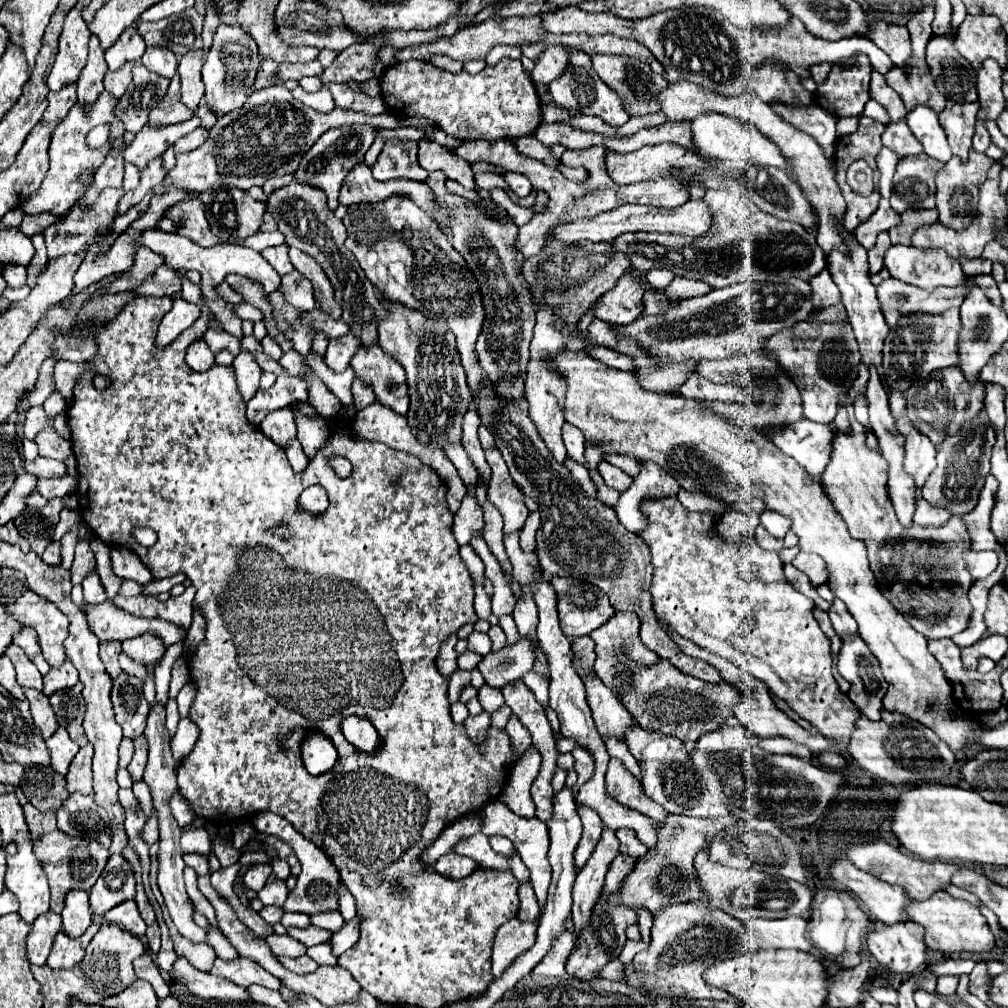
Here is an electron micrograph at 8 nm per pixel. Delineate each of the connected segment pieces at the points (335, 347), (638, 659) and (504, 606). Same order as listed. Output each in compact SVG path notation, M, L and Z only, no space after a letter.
M354 334L330 338L328 350L326 350L326 364L334 372L344 372L350 364L350 358L354 356L354 350L358 350L358 344L360 344L360 340L354 338Z
M616 612L606 624L602 625L602 628L598 628L598 630L594 630L594 634L590 634L592 640L596 642L596 648L594 648L594 652L596 652L594 670L596 670L596 674L602 678L602 682L604 682L618 698L620 698L618 688L624 686L624 682L626 682L626 686L628 686L628 684L630 684L630 678L632 678L630 666L628 666L628 664L622 664L622 662L616 662L616 658L618 658L620 652L626 654L626 656L630 658L630 662L632 662L634 666L640 666L640 668L650 668L650 666L654 666L654 664L658 662L658 654L654 654L652 650L648 650L648 648L640 642L638 632L640 632L640 620L638 620L638 616L636 616L634 612Z
M474 538L470 542L476 550L476 554L482 558L484 566L486 566L486 578L492 582L494 586L494 596L492 596L492 613L496 616L506 616L512 614L516 598L514 594L510 594L510 586L506 584L506 578L502 574L502 570L498 570L498 560L492 558L486 542L482 538Z

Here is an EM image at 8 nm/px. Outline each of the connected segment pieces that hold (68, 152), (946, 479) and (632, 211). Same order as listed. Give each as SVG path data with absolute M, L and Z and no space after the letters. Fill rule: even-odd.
M102 92L98 102L86 110L86 106L74 106L66 118L54 128L52 132L52 140L50 140L50 148L48 148L48 156L50 156L50 170L42 182L42 186L38 188L38 192L28 198L20 208L24 214L42 214L42 212L50 212L54 216L62 216L66 214L66 210L70 210L70 206L82 196L82 186L78 186L78 174L82 174L82 170L98 170L102 158L108 154L108 148L112 146L112 142L116 138L120 138L124 134L124 126L122 122L116 118L114 108L118 104L118 98L114 98L110 92ZM106 124L110 126L110 138L102 148L88 148L86 144L86 136L94 126Z
M980 414L970 424L966 422L956 434L946 436L944 442L938 446L938 466L922 486L922 498L932 506L950 510L956 516L970 512L978 504L978 496L984 488L986 476L990 474L990 456L996 434L998 432L992 422L988 422L986 416Z
M688 200L686 204L674 208L674 210L666 210L666 208L654 208L654 206L640 206L640 204L624 204L620 208L602 212L598 216L592 218L580 218L580 220L572 220L572 222L558 222L552 232L550 238L556 238L560 242L578 242L578 240L590 240L590 242L610 242L614 238L618 238L620 234L626 232L668 232L668 234L682 234L682 236L692 236L692 238L700 238L706 236L714 226L714 214L710 210L710 206L704 200Z

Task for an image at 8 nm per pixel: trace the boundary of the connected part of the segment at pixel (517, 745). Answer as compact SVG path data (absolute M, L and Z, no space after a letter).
M512 714L508 726L506 726L506 734L510 736L510 744L512 744L512 752L520 758L530 746L532 746L532 738L530 732L520 724L520 720Z

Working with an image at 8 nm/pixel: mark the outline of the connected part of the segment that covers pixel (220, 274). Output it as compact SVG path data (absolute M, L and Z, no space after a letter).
M152 228L152 230L144 230L138 238L138 244L140 246L148 246L152 252L160 254L164 258L164 264L166 266L174 266L178 270L198 270L202 274L202 298L206 300L206 306L212 310L212 316L214 320L222 326L224 332L232 334L234 338L242 340L242 322L240 318L236 316L234 312L234 306L230 302L226 302L218 292L216 288L224 282L226 274L242 274L242 276L250 276L258 282L264 284L264 290L270 294L270 292L276 292L280 290L280 274L274 272L274 268L262 258L262 254L250 250L250 248L244 248L244 246L234 246L234 244L220 244L220 246L214 246L214 248L202 248L194 242L190 242L188 238L184 236L178 236L178 234L168 234L168 232L162 232L158 228Z

